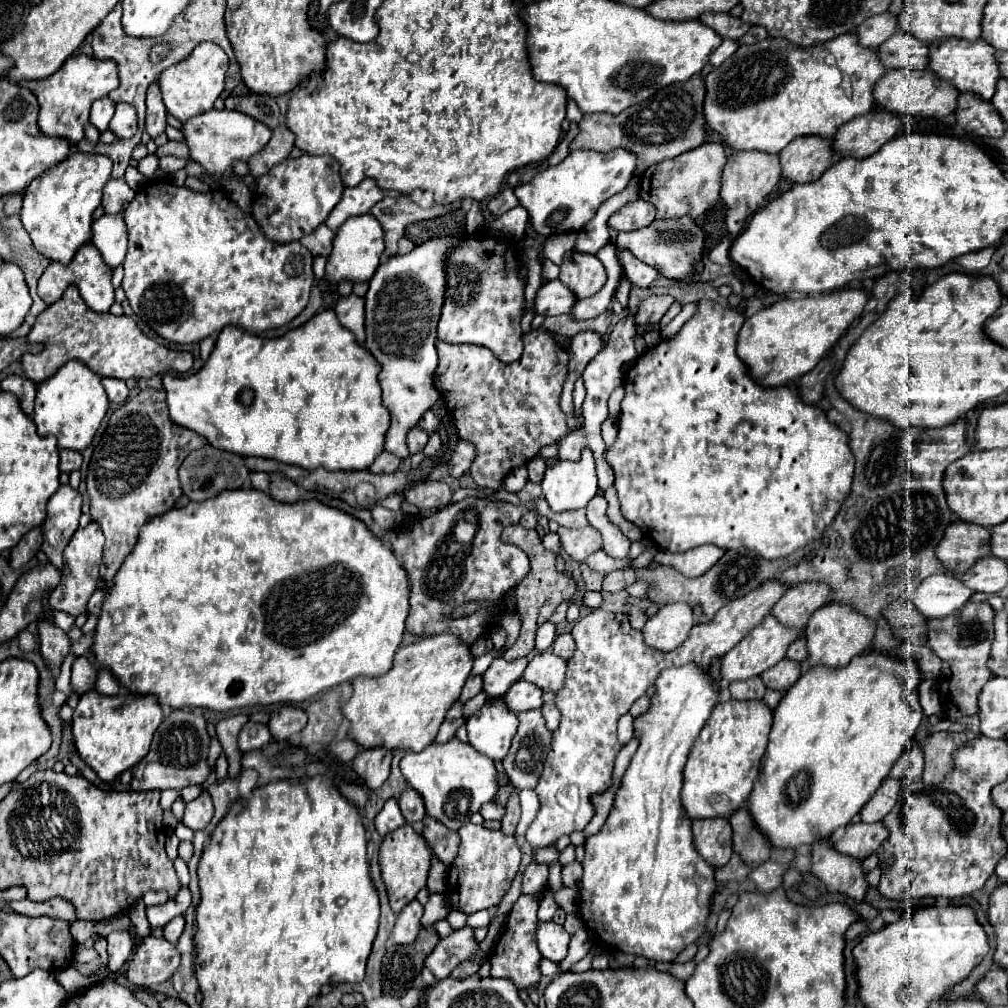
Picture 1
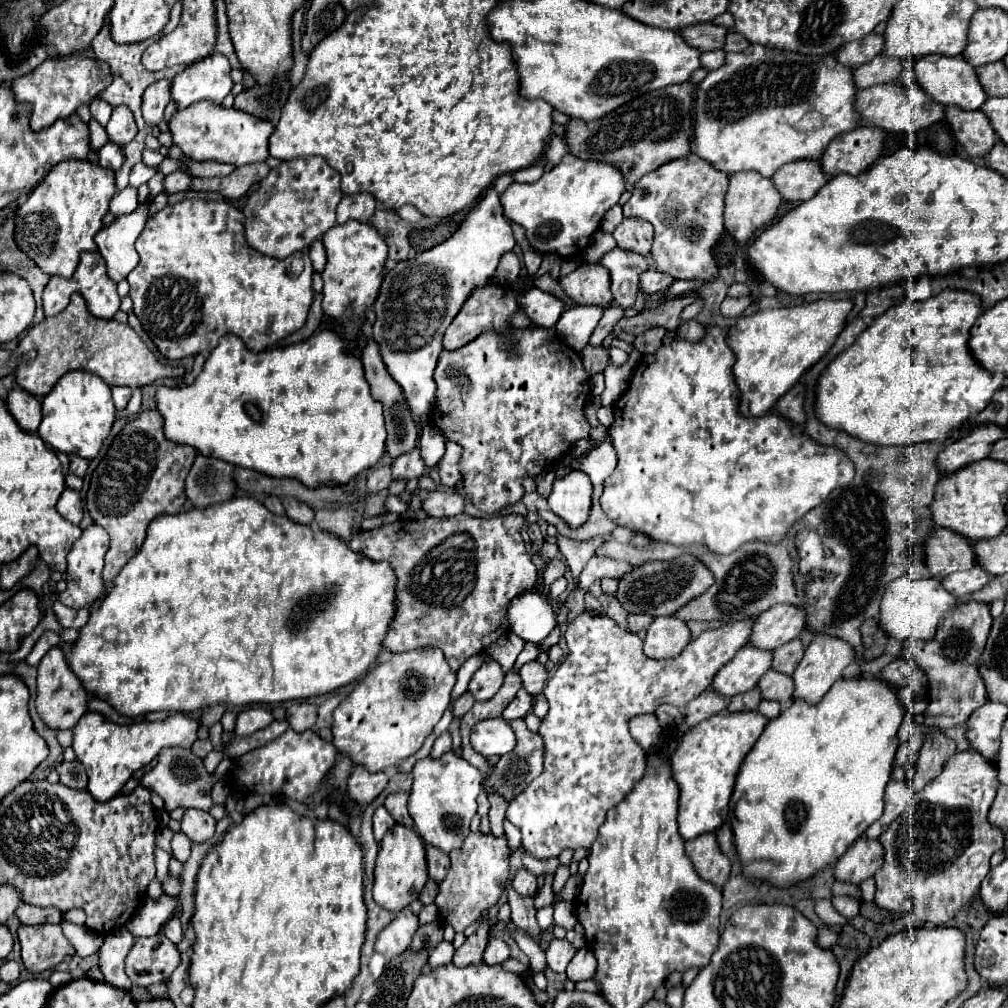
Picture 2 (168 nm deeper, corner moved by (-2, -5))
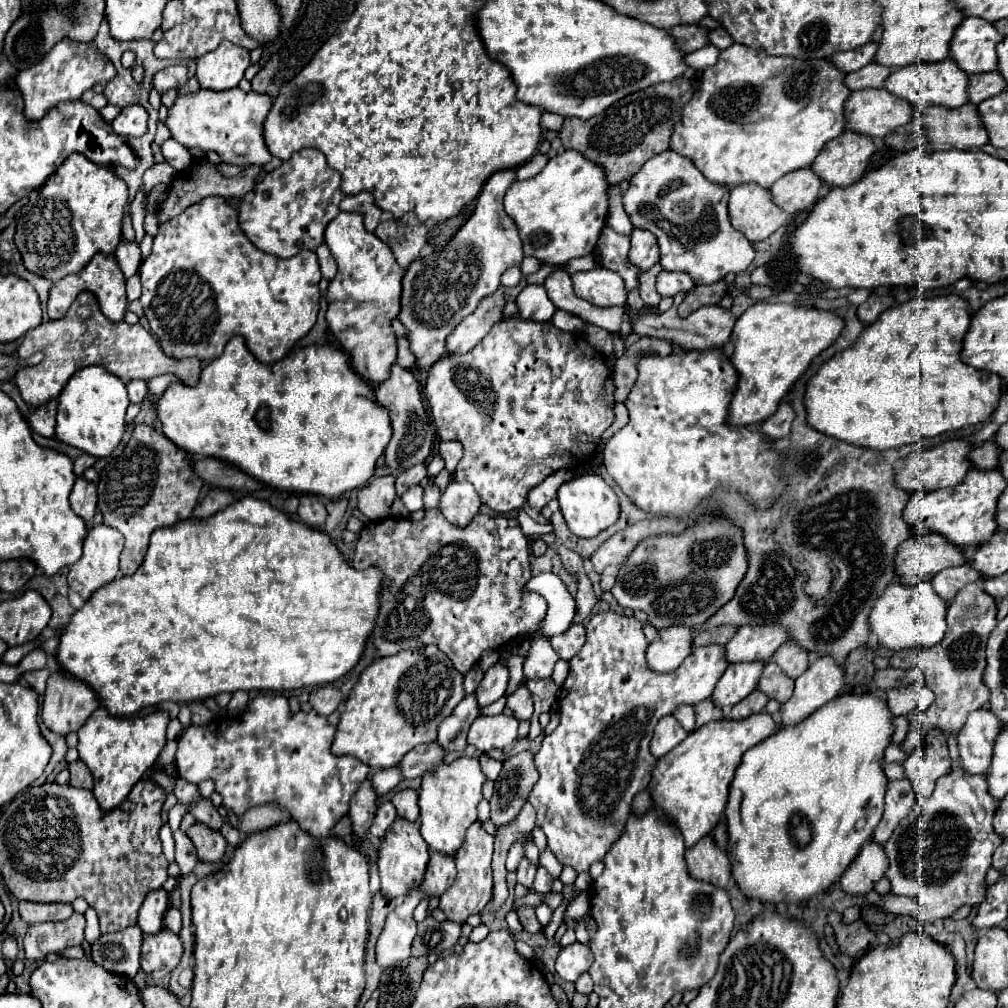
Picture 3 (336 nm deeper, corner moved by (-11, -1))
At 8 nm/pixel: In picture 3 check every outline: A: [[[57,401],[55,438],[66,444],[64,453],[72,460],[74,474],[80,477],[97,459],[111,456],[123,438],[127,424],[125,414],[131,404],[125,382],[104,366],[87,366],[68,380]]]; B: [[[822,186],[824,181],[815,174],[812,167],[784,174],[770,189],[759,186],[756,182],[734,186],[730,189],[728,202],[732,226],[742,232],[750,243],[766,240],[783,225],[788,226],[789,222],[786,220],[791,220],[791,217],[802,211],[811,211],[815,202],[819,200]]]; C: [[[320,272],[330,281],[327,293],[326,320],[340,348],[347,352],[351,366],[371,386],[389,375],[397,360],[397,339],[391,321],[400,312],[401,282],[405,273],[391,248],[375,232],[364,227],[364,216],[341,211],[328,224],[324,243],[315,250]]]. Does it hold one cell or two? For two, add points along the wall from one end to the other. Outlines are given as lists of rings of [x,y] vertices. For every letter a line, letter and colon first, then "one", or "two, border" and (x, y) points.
A: two, border (66, 445), (76, 447), (97, 458)
B: two, border (770, 189), (769, 192), (773, 201), (790, 217)
C: two, border (325, 242), (336, 265), (336, 273), (329, 280)

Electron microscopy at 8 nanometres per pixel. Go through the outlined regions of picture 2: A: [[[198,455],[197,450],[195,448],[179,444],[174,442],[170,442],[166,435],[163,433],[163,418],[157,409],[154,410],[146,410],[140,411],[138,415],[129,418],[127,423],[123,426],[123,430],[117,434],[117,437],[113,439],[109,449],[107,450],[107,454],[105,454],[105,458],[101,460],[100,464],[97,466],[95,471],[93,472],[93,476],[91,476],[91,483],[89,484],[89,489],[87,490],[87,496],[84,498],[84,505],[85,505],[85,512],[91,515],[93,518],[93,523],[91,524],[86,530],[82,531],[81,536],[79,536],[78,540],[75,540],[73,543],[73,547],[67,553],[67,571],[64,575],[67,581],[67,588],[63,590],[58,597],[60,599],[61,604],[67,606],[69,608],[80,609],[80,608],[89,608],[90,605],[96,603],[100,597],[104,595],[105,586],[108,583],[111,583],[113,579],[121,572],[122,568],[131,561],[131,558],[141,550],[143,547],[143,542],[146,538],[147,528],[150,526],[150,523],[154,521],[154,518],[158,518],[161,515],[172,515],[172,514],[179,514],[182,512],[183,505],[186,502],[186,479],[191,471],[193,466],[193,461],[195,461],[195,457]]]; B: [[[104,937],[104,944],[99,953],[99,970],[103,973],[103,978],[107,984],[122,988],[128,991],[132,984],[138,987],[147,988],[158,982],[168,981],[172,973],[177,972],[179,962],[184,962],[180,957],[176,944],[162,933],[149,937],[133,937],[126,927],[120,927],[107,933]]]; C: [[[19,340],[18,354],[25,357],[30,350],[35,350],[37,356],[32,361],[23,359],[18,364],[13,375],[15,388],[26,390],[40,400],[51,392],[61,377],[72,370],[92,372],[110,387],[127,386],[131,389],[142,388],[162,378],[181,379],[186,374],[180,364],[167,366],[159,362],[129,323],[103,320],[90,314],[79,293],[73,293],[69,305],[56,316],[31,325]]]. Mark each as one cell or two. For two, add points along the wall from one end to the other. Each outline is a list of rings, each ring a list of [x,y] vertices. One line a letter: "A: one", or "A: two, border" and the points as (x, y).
A: two, border (94, 523), (100, 525), (109, 537), (101, 570), (101, 578), (105, 585)
B: two, border (136, 938), (124, 960), (124, 971), (132, 983)
C: one

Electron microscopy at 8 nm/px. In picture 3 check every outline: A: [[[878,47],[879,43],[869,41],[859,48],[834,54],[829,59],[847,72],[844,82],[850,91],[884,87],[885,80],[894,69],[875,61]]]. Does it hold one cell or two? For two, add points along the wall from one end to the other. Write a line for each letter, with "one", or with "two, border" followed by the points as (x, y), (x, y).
A: two, border (874, 61), (872, 60), (847, 73)

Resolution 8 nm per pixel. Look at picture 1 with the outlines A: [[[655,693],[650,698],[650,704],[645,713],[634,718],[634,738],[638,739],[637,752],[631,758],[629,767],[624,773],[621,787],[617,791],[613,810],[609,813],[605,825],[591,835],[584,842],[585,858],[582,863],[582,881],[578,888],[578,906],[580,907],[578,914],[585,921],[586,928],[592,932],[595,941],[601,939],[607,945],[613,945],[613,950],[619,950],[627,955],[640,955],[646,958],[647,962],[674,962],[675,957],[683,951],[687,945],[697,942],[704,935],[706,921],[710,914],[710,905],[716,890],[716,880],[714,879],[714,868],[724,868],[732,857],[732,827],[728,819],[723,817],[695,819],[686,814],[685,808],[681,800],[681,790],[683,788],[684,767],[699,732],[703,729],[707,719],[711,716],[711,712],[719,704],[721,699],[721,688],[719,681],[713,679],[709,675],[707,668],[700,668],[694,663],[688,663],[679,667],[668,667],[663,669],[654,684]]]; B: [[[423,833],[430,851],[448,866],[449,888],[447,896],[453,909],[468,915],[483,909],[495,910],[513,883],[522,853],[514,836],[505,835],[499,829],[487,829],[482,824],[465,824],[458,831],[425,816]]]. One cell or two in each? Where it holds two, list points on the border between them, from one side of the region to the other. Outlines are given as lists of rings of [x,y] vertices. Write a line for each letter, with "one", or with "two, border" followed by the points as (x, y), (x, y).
A: two, border (692, 820), (691, 836), (693, 846), (698, 854), (713, 868)
B: two, border (457, 831), (459, 841), (457, 843), (456, 857), (448, 866)

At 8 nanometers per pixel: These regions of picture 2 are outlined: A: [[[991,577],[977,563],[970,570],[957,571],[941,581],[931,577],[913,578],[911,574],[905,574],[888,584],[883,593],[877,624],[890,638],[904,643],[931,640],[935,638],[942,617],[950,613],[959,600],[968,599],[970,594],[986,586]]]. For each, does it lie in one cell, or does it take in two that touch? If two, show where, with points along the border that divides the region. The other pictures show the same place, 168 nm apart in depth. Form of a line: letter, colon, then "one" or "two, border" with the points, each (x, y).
A: two, border (941, 581), (941, 584), (958, 600)

